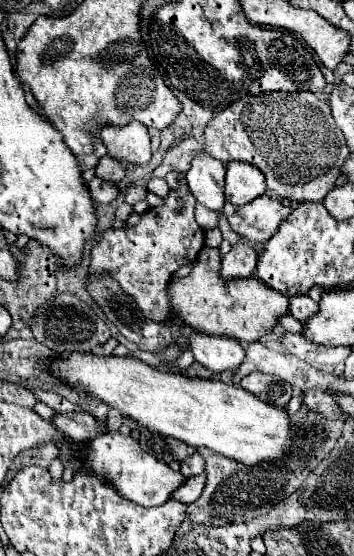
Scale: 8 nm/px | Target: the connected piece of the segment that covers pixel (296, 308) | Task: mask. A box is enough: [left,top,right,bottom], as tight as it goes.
[288,295,316,323]

